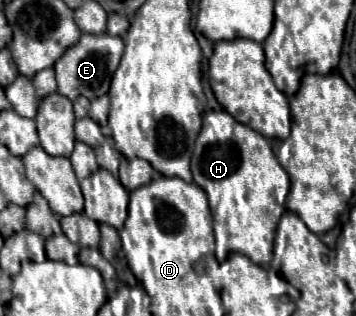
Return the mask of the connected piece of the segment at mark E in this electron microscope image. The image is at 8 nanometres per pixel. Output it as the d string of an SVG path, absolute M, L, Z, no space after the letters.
M83 33L79 43L73 45L71 49L67 49L63 53L63 57L55 63L55 73L57 73L57 93L69 97L71 101L75 101L79 95L85 95L87 99L95 99L101 97L109 91L111 85L111 77L121 61L123 55L123 39L121 37L113 37L107 33L101 35L91 35L91 33Z

